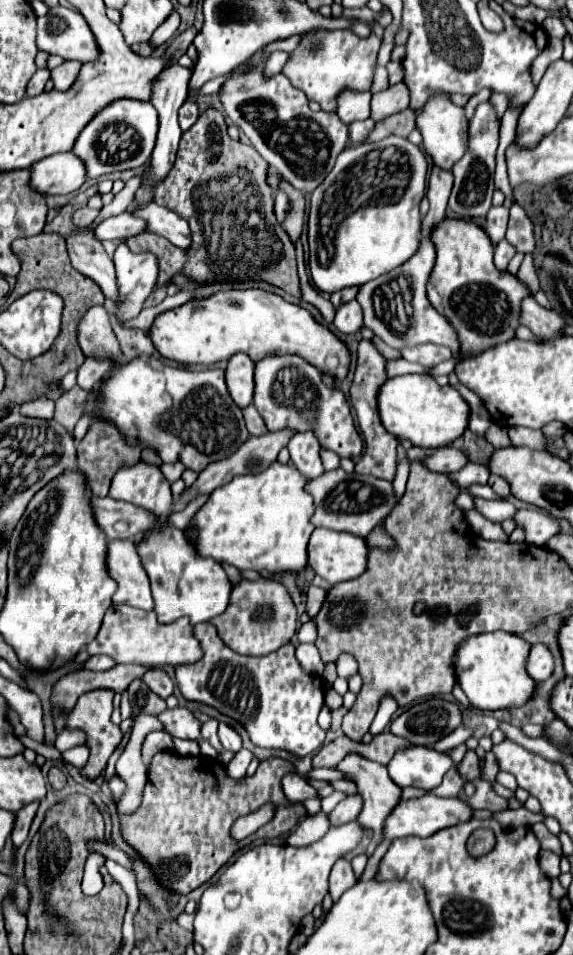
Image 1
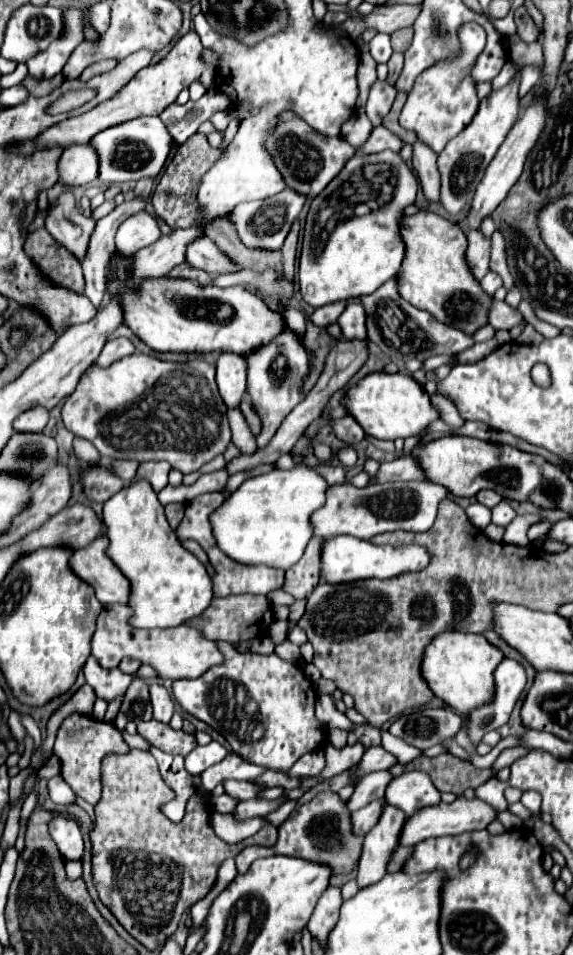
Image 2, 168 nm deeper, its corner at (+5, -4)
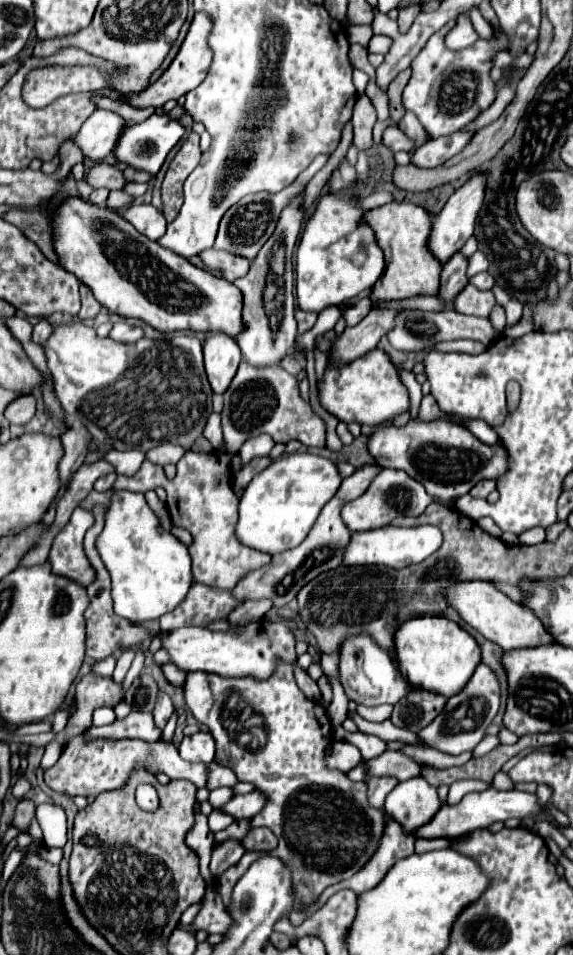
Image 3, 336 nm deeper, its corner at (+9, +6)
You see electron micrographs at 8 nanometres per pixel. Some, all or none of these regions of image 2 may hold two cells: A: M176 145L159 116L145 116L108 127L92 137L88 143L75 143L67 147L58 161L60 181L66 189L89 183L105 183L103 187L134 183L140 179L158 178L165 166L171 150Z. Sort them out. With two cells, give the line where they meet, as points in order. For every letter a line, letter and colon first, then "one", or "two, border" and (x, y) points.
A: two, border (91, 141), (98, 155), (97, 182)

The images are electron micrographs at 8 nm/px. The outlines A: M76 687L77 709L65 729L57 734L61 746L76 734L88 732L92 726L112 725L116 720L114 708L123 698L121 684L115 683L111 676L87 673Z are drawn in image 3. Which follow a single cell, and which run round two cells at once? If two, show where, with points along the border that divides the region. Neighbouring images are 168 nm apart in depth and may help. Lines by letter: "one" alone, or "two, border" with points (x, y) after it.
A: two, border (113, 708), (111, 706), (97, 707), (91, 713), (92, 725)

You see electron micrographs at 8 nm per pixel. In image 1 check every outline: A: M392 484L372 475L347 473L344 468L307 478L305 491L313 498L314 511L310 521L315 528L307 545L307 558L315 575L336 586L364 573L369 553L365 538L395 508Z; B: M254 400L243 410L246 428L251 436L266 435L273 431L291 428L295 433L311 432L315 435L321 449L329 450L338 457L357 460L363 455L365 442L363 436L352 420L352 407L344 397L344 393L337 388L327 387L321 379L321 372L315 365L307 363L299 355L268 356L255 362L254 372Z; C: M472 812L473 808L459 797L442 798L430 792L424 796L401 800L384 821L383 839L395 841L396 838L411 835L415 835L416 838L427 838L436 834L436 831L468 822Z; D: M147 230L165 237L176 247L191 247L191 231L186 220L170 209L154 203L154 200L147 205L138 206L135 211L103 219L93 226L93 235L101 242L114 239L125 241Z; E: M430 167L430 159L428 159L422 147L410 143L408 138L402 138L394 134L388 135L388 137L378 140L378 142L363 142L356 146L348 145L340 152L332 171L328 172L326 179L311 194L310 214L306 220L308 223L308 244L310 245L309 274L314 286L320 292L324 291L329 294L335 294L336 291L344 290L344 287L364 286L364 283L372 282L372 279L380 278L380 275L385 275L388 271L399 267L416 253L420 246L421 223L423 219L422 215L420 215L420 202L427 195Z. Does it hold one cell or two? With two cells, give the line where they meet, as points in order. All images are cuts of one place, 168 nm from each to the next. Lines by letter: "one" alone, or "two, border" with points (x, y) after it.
A: two, border (315, 528), (332, 528), (334, 530), (351, 532), (364, 538)
B: two, border (253, 404), (261, 418), (269, 431)
C: one
D: two, border (130, 213), (138, 216), (146, 224), (147, 229)
E: one

